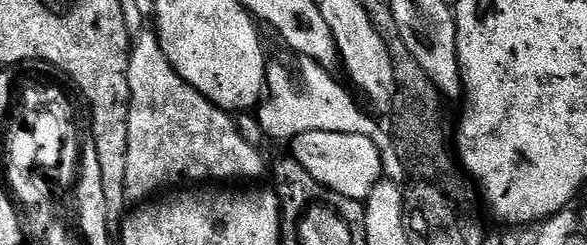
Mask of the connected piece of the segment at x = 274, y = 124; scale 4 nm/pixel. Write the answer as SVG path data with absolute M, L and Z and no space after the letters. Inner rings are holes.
M269 62L266 67L266 99L259 108L260 127L272 139L291 141L297 135L311 131L329 131L330 133L353 133L364 123L356 107L348 103L340 87L324 72L308 73L304 77L304 87L296 83L292 71L284 63ZM264 107L264 108L263 108Z

